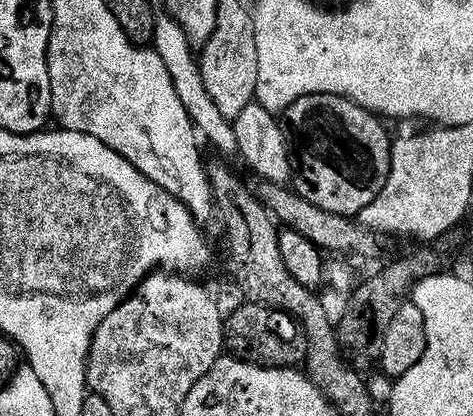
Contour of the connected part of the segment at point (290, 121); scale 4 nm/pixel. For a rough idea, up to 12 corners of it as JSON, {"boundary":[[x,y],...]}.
{"boundary":[[341,95],[283,112],[290,186],[359,217],[386,189],[394,139]]}

